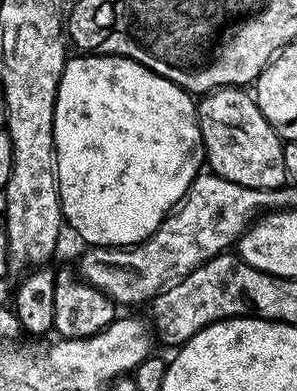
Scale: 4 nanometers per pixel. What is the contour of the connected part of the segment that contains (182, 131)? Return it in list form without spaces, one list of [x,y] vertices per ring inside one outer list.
[[[84,54],[69,57],[58,84],[54,104],[54,148],[56,149],[56,183],[60,193],[60,213],[63,221],[81,238],[93,246],[136,246],[150,237],[162,224],[162,220],[179,206],[190,184],[201,173],[204,157],[204,141],[200,135],[200,122],[196,119],[196,102],[189,91],[178,84],[158,76],[150,68],[129,58],[118,58],[114,54]]]

